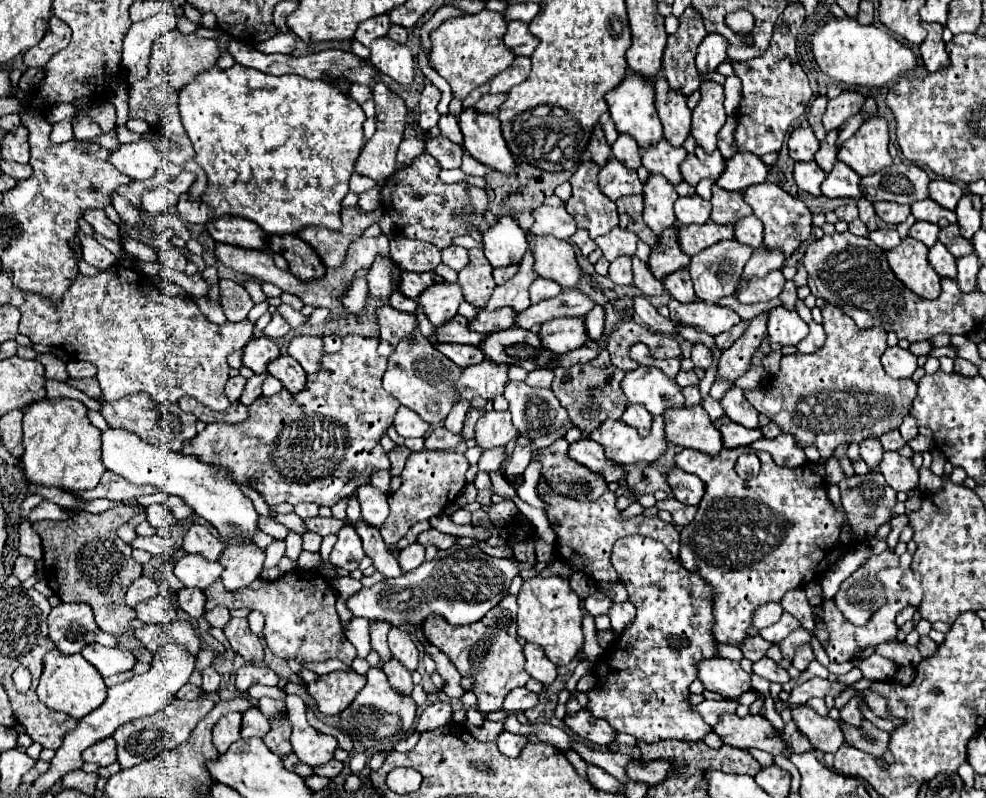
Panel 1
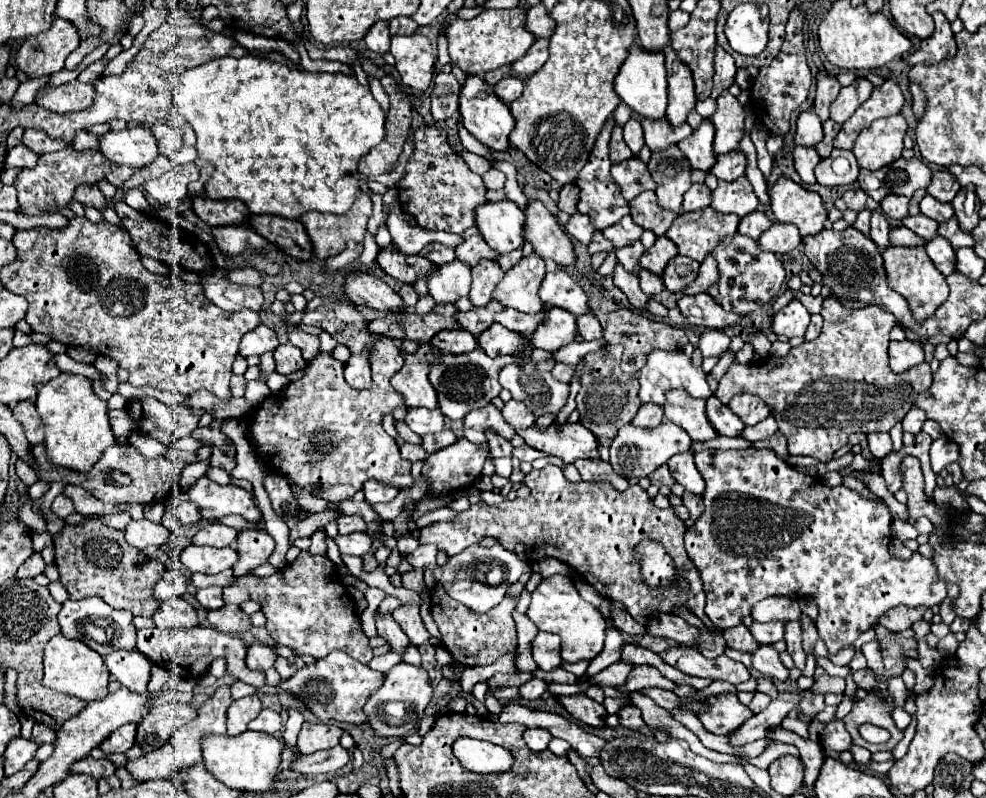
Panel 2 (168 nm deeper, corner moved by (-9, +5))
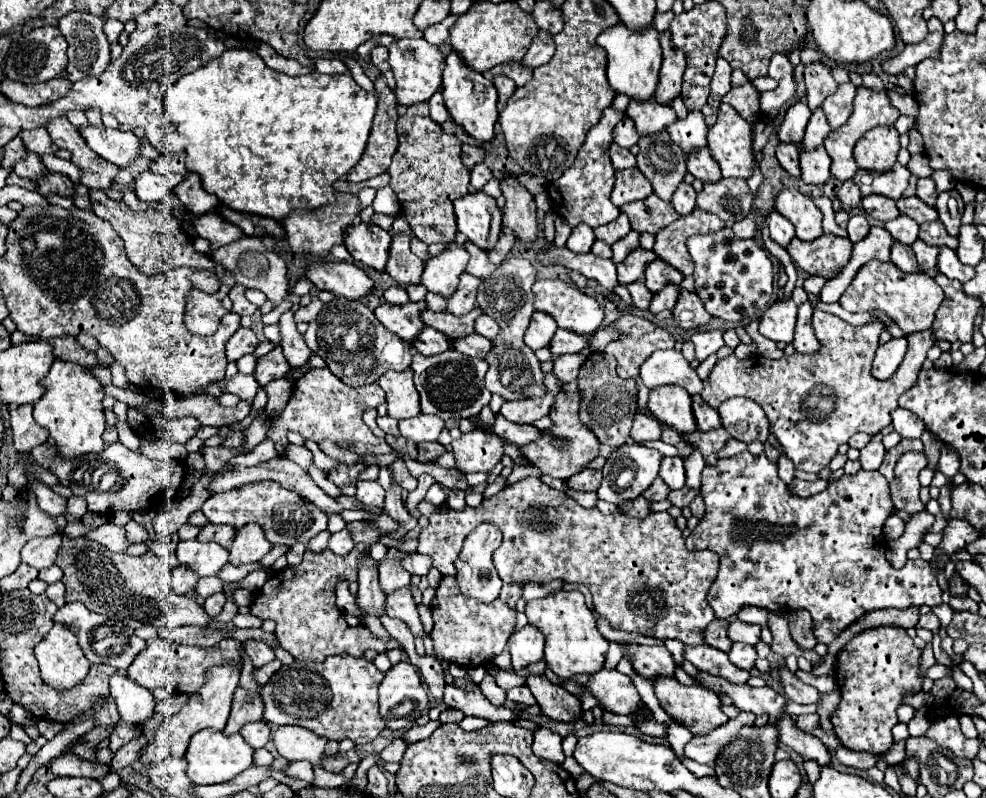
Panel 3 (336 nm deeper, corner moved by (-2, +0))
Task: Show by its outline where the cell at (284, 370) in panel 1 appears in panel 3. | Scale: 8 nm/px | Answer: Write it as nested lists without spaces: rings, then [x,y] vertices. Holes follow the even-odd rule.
[[[276,346],[272,352],[268,352],[266,356],[256,358],[256,370],[254,370],[254,378],[258,380],[260,386],[266,386],[268,382],[276,380],[276,378],[284,378],[284,374],[290,370],[288,362],[284,360],[282,348]]]

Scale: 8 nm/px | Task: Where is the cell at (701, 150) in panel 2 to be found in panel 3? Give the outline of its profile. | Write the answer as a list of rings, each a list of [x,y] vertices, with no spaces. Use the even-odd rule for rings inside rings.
[[[690,110],[686,118],[674,120],[666,130],[668,130],[672,142],[678,144],[686,154],[696,148],[706,146],[708,126],[706,126],[700,110]]]

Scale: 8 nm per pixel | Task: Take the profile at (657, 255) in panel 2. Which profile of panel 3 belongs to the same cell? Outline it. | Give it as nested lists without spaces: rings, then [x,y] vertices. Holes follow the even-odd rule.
[[[636,248],[632,250],[624,262],[616,264],[618,268],[618,284],[630,284],[644,278],[644,268],[648,262],[656,260],[656,254],[652,250]]]

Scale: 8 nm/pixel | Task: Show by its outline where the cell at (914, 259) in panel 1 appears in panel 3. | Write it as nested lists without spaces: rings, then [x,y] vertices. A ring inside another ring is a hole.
[[[870,260],[858,270],[856,278],[840,296],[840,306],[848,312],[880,310],[888,318],[892,318],[904,330],[904,334],[912,334],[928,330],[932,326],[934,314],[940,308],[942,300],[944,300],[942,288],[928,274],[906,274],[900,272],[892,262]]]

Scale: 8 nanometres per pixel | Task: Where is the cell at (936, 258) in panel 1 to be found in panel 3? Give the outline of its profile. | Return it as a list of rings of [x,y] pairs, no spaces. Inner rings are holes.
[[[916,240],[916,242],[912,244],[912,250],[914,250],[914,254],[916,254],[918,264],[924,268],[924,272],[934,274],[934,272],[936,272],[936,256],[938,256],[938,250],[940,250],[940,248],[928,246],[928,244],[924,244],[922,240]]]

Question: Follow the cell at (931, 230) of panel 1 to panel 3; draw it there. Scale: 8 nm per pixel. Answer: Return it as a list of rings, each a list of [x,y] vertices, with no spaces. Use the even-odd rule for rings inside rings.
[[[898,216],[890,222],[884,224],[884,228],[892,234],[894,240],[902,242],[902,244],[912,244],[916,238],[918,238],[918,224],[906,216]]]

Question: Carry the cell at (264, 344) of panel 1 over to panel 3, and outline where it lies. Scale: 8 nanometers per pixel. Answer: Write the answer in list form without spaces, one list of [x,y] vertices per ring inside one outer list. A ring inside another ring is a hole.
[[[238,328],[226,344],[226,358],[230,362],[236,362],[238,358],[252,354],[256,346],[258,346],[258,338],[252,332],[252,328]]]

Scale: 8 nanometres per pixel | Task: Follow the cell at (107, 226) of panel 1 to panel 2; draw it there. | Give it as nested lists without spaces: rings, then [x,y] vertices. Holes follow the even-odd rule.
[[[77,187],[77,191],[75,191],[75,199],[81,203],[81,205],[85,205],[85,207],[95,207],[95,209],[99,209],[99,211],[103,211],[105,207],[107,207],[107,199],[105,199],[105,195],[101,193],[101,189],[99,187]]]

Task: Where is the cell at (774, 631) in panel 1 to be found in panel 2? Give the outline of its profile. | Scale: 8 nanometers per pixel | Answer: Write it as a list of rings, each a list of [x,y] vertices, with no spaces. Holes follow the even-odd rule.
[[[767,621],[767,623],[753,623],[749,627],[749,631],[753,633],[753,637],[763,643],[763,645],[771,645],[775,641],[781,641],[785,635],[785,623],[783,621]]]

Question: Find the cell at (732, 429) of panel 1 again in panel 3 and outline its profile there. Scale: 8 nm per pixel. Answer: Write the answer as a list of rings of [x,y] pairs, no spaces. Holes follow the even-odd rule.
[[[700,394],[692,396],[692,412],[694,412],[694,418],[696,418],[696,426],[698,430],[702,432],[708,432],[712,428],[720,428],[720,416],[714,408],[710,408],[702,398]]]

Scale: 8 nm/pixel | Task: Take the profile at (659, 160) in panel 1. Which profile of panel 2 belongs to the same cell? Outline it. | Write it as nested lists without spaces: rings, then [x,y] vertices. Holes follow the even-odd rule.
[[[641,119],[641,125],[645,131],[645,145],[651,151],[665,151],[667,147],[687,139],[693,131],[687,123],[683,123],[683,127],[671,127],[665,119],[659,119],[659,123],[651,123],[651,119]]]

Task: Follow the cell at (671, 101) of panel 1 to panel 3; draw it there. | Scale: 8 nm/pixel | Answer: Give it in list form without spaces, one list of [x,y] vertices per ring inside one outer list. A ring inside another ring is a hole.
[[[664,30],[660,34],[660,44],[662,44],[662,68],[660,68],[660,80],[654,92],[654,100],[660,104],[670,104],[676,96],[680,96],[686,56],[682,50],[672,46],[670,30]]]

